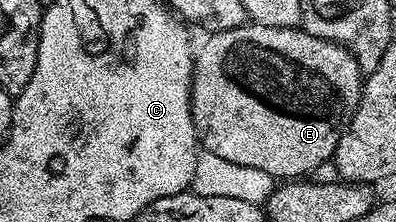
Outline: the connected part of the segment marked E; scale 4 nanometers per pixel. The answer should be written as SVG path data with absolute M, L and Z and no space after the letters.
M254 22L243 24L237 30L212 32L204 40L207 41L200 48L198 45L194 53L195 69L191 72L191 117L202 151L217 154L217 158L226 158L229 162L237 162L237 166L257 166L257 170L265 170L265 174L283 182L310 177L312 172L317 170L317 166L334 157L337 142L359 108L359 100L363 96L365 73L359 68L357 58L353 58L353 54L349 54L347 48L334 44L332 40L317 38L302 27L278 28L277 26L261 26Z

